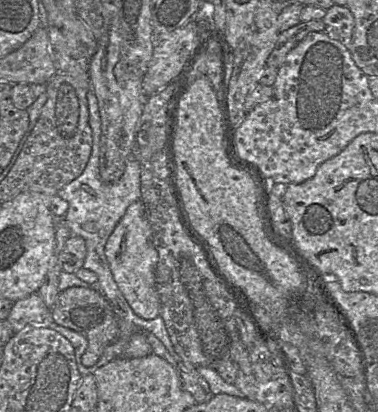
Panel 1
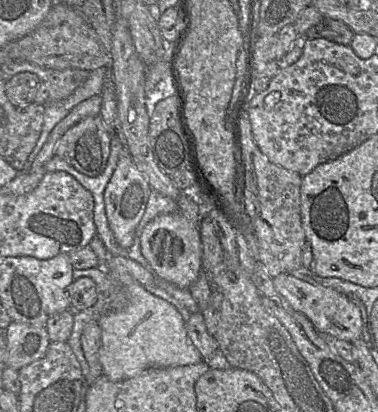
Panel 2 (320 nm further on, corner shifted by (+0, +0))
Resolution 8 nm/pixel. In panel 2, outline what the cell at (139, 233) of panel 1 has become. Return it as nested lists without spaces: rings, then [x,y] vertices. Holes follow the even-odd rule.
[[[183,193],[176,203],[176,213],[158,215],[144,227],[140,248],[149,269],[157,278],[180,289],[189,289],[201,271],[200,209],[190,193]]]

